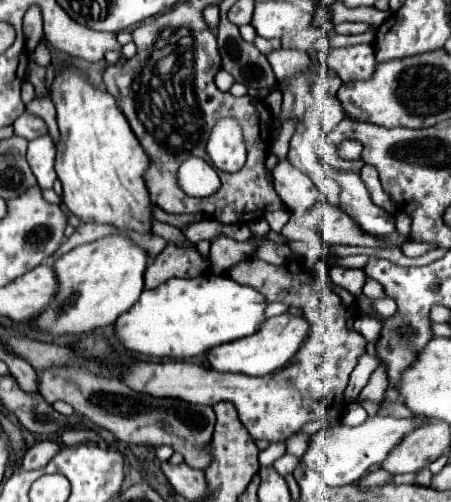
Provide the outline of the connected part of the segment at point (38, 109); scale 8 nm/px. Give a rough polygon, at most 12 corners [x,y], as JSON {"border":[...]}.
{"border":[[34,99],[26,105],[26,111],[40,115],[46,121],[55,145],[60,139],[56,127],[56,109],[50,101]]}

